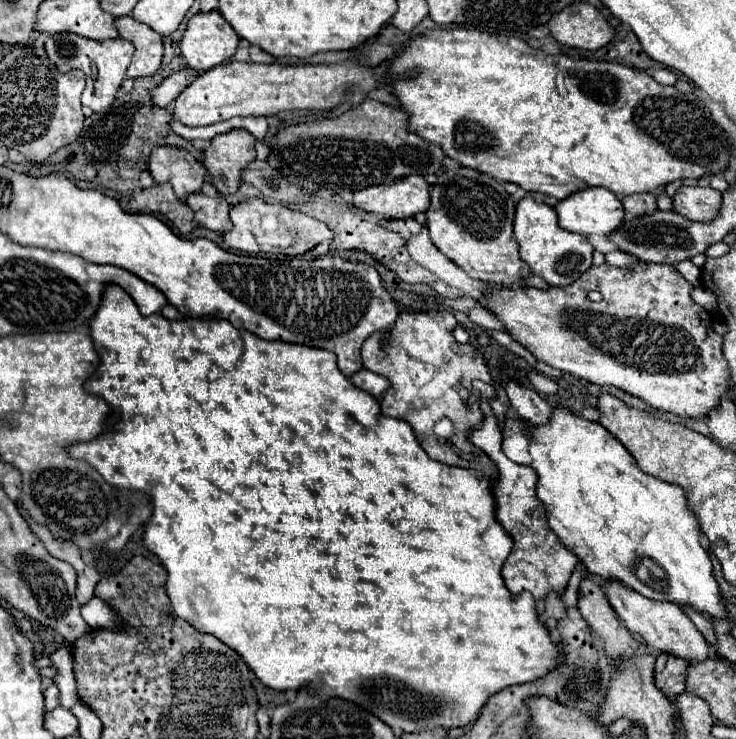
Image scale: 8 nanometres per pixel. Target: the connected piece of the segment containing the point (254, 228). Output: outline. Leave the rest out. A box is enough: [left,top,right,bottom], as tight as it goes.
[223,199,335,257]

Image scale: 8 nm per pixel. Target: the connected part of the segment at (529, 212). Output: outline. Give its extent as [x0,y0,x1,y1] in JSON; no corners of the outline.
[515,195,593,285]

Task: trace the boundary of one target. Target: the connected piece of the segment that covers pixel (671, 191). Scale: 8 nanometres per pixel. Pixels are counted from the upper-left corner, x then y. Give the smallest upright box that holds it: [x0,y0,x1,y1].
[665,179,701,199]

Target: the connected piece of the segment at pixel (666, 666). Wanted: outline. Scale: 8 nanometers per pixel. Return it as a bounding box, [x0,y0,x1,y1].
[655,653,689,699]

